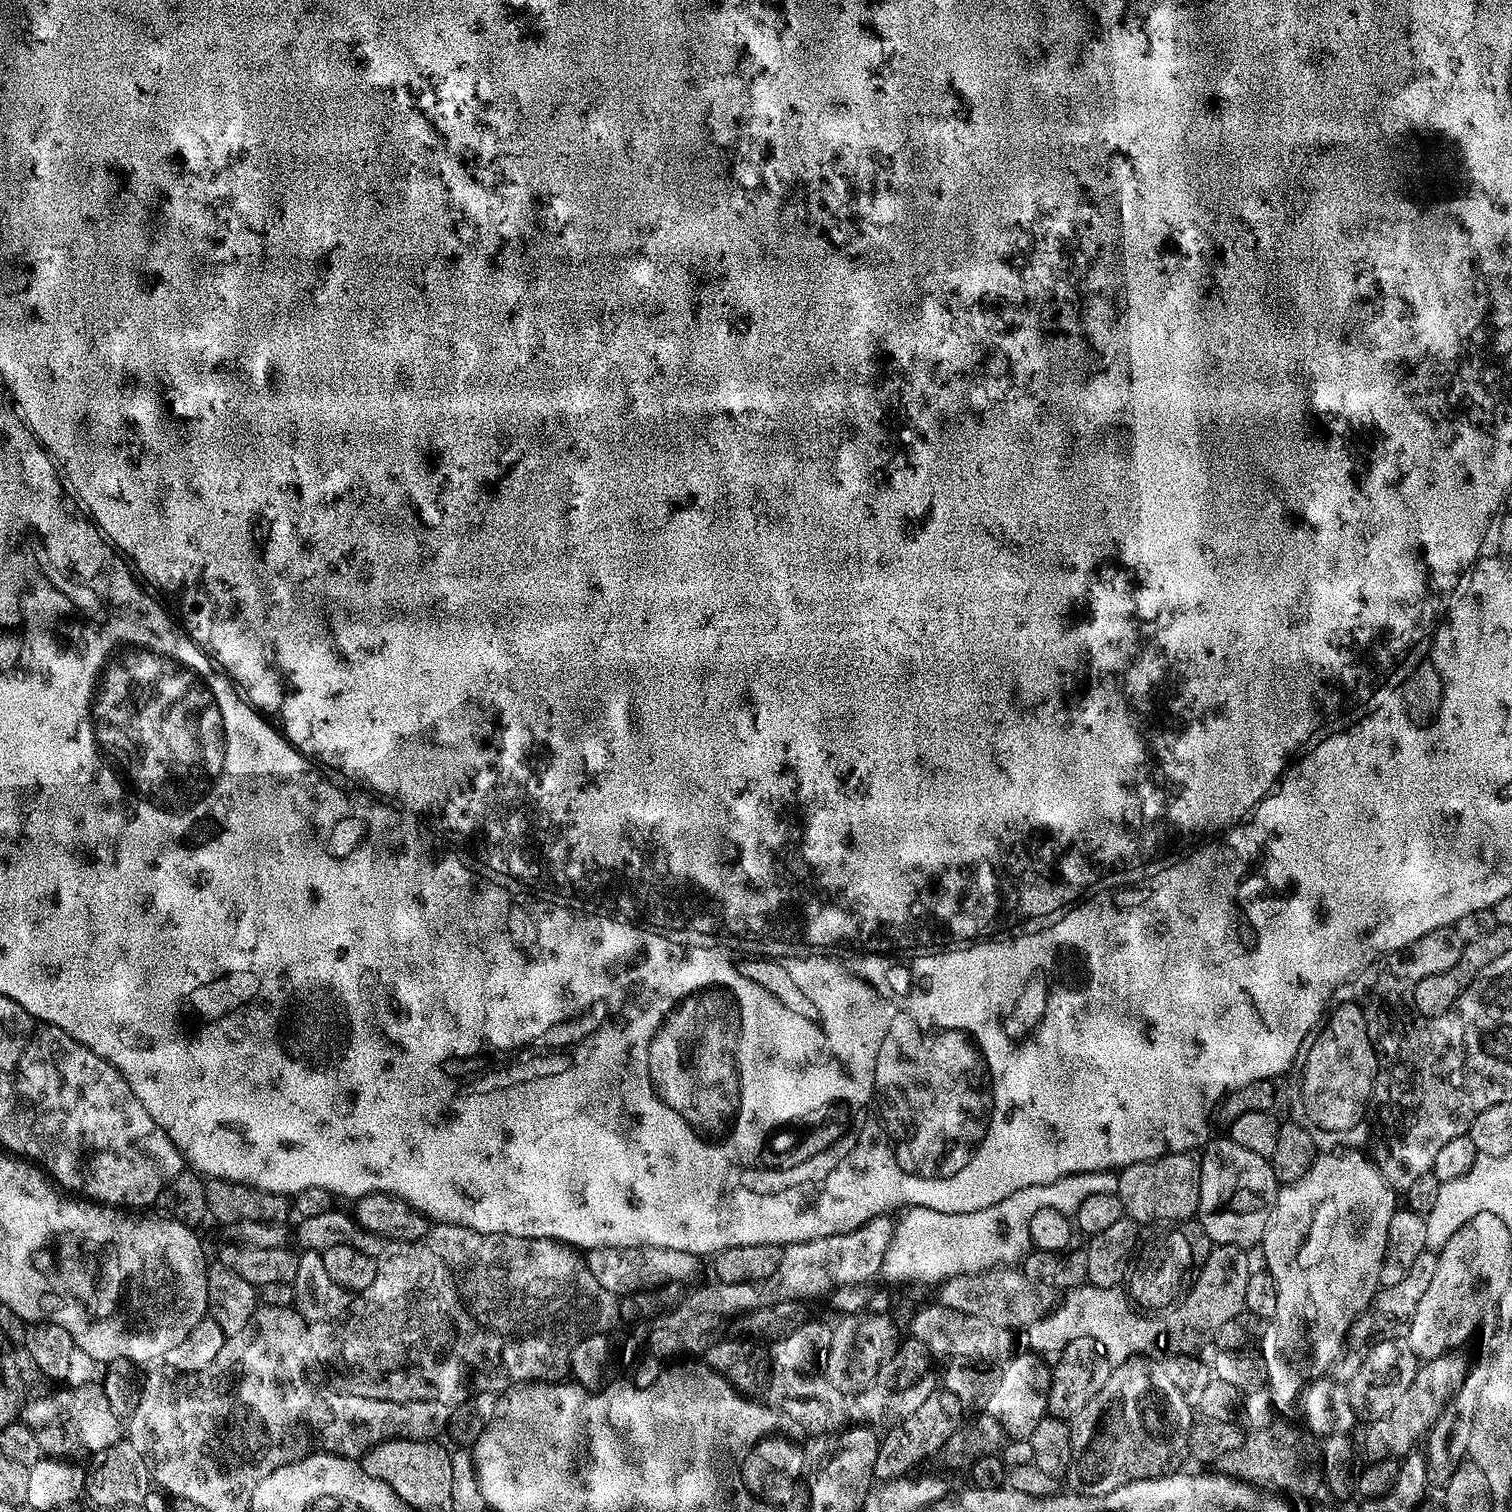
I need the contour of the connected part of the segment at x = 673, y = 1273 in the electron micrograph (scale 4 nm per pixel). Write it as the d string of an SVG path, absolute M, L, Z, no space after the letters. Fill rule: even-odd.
M593 1248L587 1253L586 1256L588 1265L590 1266L590 1272L594 1274L594 1278L598 1278L598 1282L602 1286L606 1286L606 1290L615 1292L617 1297L623 1298L633 1292L643 1292L649 1288L663 1288L666 1284L679 1284L681 1286L687 1285L687 1280L692 1280L700 1272L700 1264L702 1264L701 1257L690 1254L686 1250L666 1250L665 1248Z

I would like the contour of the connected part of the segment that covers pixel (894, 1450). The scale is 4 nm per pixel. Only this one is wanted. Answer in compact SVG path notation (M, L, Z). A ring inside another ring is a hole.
M945 1387L933 1390L926 1398L926 1402L922 1402L922 1406L914 1410L914 1414L903 1417L897 1423L900 1425L888 1437L886 1435L883 1437L874 1469L875 1479L883 1482L903 1477L911 1473L908 1472L911 1468L916 1468L923 1460L930 1459L935 1452L936 1455L943 1453L948 1443L952 1441L952 1435L965 1427L964 1411L966 1405L960 1400L958 1394Z

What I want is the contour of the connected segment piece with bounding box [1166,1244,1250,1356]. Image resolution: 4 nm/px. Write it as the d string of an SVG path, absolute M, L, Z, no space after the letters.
M1217 1244L1213 1247L1194 1286L1183 1300L1167 1313L1166 1344L1173 1348L1173 1353L1181 1356L1199 1353L1203 1344L1211 1345L1215 1341L1218 1330L1222 1330L1222 1326L1230 1322L1234 1314L1245 1311L1246 1278L1250 1271L1248 1255L1245 1249L1238 1246Z

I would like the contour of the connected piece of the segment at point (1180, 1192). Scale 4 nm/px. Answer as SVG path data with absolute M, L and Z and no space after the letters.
M1174 1152L1171 1156L1121 1168L1116 1195L1120 1197L1125 1217L1140 1226L1193 1219L1200 1211L1199 1159L1187 1152Z

